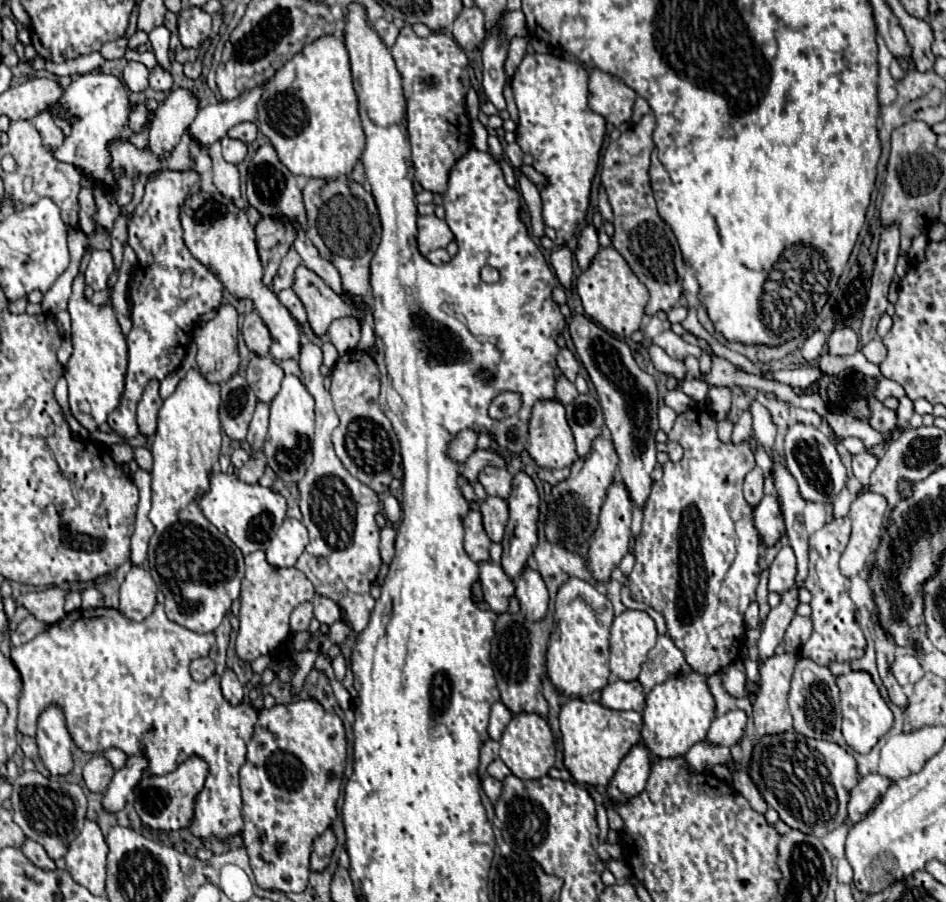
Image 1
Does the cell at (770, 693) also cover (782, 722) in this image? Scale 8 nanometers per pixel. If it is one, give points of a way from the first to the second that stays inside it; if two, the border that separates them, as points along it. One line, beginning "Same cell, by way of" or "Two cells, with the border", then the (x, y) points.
Same cell, by way of (774, 708)

